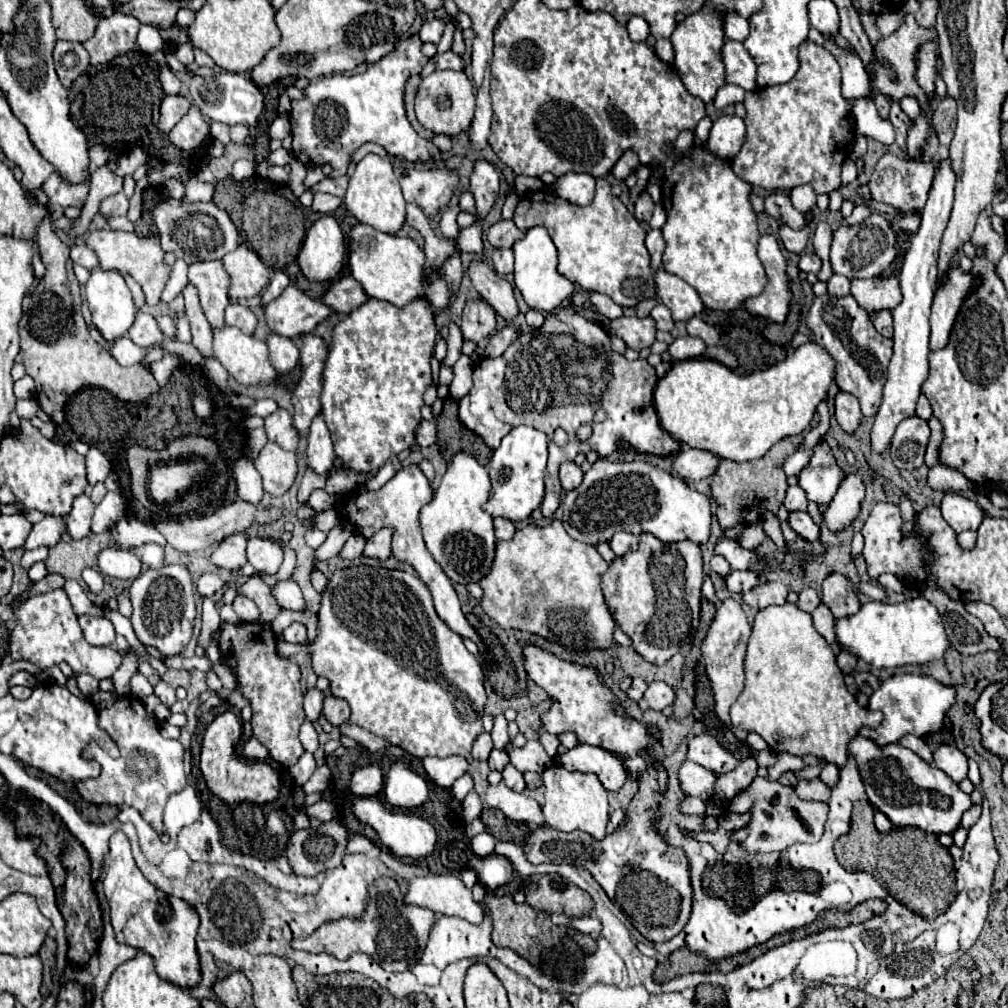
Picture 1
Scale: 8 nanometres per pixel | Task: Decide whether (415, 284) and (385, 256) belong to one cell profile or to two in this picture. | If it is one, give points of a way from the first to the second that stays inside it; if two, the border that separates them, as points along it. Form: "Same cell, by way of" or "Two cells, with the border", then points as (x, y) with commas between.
Same cell, by way of (398, 272)

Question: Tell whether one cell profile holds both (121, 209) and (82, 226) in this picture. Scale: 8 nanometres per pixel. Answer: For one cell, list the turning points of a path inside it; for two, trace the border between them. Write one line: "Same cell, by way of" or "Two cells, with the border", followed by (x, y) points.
Two cells, with the border (98, 216), (99, 204), (101, 203), (101, 200), (103, 198), (107, 198), (107, 196), (112, 196), (113, 194), (122, 191)

